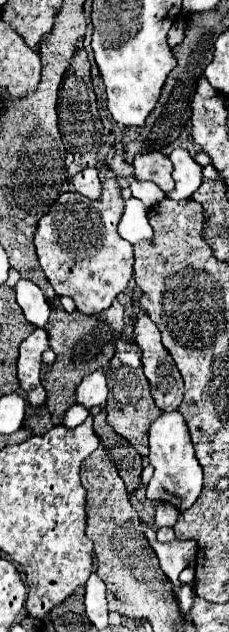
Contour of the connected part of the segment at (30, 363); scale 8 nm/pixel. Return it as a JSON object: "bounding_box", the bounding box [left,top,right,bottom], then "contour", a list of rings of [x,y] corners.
{"bounding_box":[18,329,48,407],"contour":[[[36,329],[20,343],[18,357],[18,379],[26,391],[26,399],[32,407],[42,407],[46,403],[46,391],[40,383],[42,353],[48,349],[48,335],[44,329]]]}

